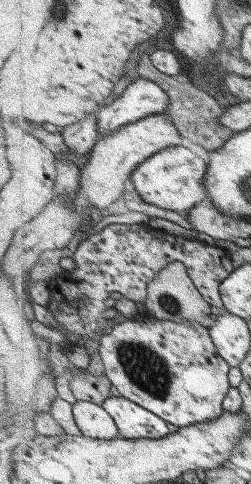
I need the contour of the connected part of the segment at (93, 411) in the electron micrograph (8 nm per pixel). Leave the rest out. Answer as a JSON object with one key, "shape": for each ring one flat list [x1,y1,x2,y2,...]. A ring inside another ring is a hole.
{"shape":[[77,400,73,406,73,415,81,433,96,439,111,440,120,434,115,419,103,405]]}

